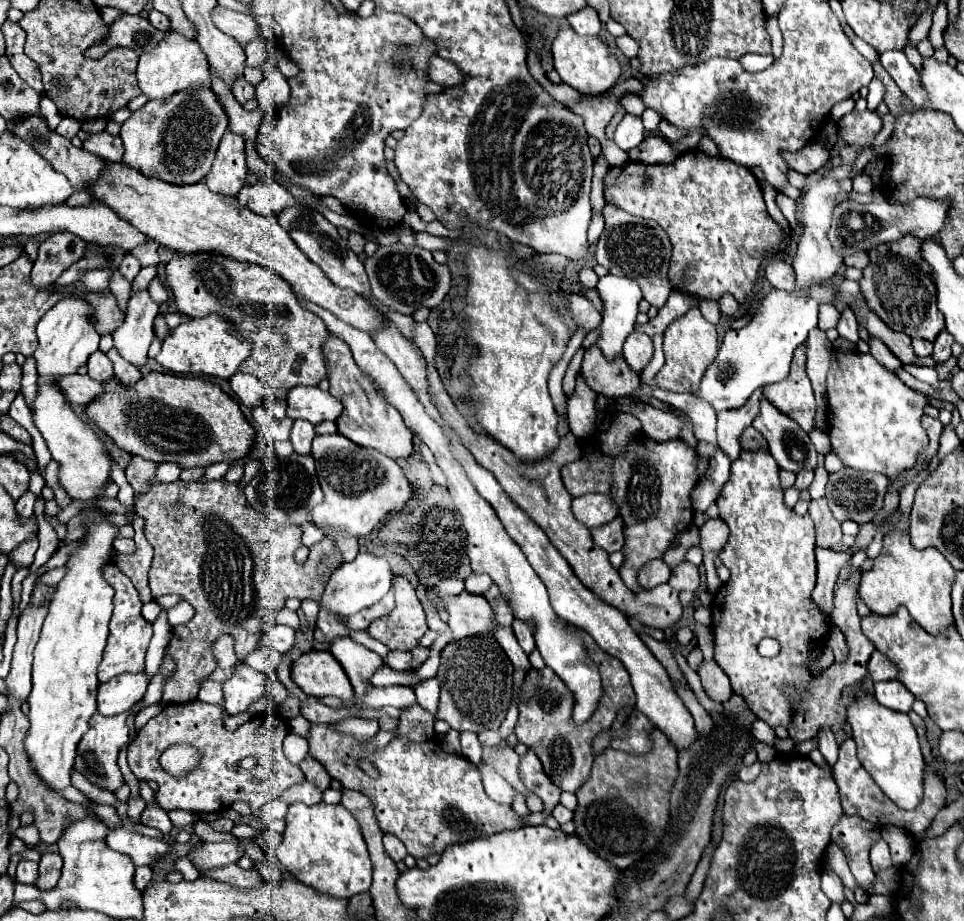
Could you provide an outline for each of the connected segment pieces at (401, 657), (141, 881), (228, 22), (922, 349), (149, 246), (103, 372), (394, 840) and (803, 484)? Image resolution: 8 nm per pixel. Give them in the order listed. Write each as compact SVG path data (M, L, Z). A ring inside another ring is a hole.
M390 651L384 657L384 665L388 665L394 671L406 671L414 665L414 657L408 651Z
M140 865L136 867L136 873L134 873L134 883L136 883L136 889L144 889L152 879L152 869L146 867L146 865Z
M216 5L212 9L212 21L220 31L234 37L238 43L248 43L252 37L258 35L258 23L250 15L230 11L222 5Z
M912 339L912 347L914 347L914 353L916 353L918 357L928 357L928 355L932 355L932 343L930 343L930 341Z
M148 239L144 245L134 247L130 253L142 263L142 267L150 267L150 265L158 265L160 263L158 249L160 249L160 245L156 245L152 239Z
M94 351L86 363L88 367L88 375L96 381L106 381L114 375L114 369L112 369L112 363L110 359L102 353L102 351Z
M390 833L384 835L384 849L394 861L400 861L400 859L406 857L406 847L396 835L390 835Z
M802 469L802 471L798 471L798 477L796 477L794 487L802 491L802 489L806 489L812 483L812 479L814 479L814 471L812 469Z

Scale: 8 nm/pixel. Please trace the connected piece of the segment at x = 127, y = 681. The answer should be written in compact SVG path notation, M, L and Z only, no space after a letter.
M120 675L102 683L98 687L98 713L120 715L126 713L134 703L138 703L148 687L148 677L140 675Z

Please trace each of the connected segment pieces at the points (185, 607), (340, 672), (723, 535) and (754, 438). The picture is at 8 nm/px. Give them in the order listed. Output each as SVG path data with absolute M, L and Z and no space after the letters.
M178 601L172 609L168 609L168 623L174 627L174 625L184 623L192 615L194 615L194 609L186 601Z
M308 651L300 655L292 663L290 677L306 695L334 695L340 699L350 699L354 695L350 679L330 651Z
M710 519L700 527L700 549L703 552L703 565L706 571L708 589L715 593L721 587L714 559L718 557L718 549L728 543L728 525L722 519Z
M748 427L748 431L744 431L742 435L742 447L744 449L768 449L768 441L764 439L764 435L760 435L760 431L756 431L754 427Z

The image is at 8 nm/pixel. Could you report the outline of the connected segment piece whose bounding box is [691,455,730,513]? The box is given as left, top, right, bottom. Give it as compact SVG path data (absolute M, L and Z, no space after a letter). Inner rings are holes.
M726 455L712 457L708 463L708 471L691 493L693 510L704 513L712 503L716 503L728 477L730 477L730 459Z

